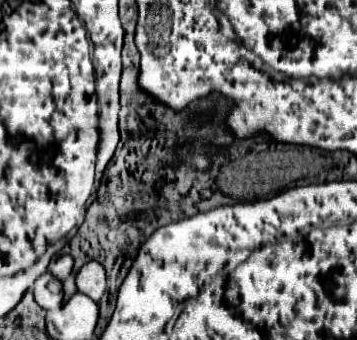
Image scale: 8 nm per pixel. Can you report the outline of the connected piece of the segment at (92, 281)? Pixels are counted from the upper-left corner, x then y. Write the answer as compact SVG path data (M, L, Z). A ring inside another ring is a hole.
M96 260L86 262L76 274L76 288L78 288L78 292L82 292L88 298L92 298L94 302L98 302L106 292L104 266Z

